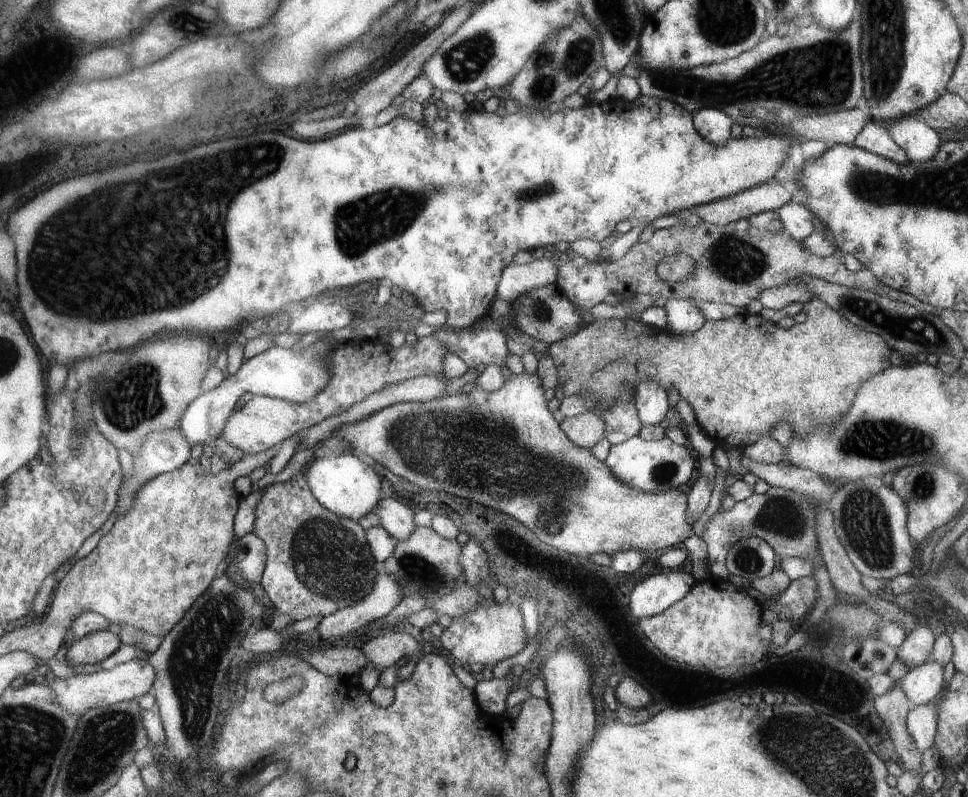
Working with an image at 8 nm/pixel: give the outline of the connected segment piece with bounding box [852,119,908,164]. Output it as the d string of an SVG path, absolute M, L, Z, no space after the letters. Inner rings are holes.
M868 120L863 130L855 136L852 146L860 150L877 154L898 164L907 164L905 152L888 136L888 131L882 124Z

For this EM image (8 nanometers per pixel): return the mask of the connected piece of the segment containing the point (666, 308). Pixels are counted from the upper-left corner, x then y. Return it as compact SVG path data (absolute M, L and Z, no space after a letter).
M668 299L663 304L663 312L665 312L666 327L677 332L677 335L698 330L706 320L693 302L685 299Z

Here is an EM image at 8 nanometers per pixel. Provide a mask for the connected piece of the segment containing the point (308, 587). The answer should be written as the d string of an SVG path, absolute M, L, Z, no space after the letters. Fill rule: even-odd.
M306 476L269 486L257 506L254 534L266 543L268 564L261 586L266 591L275 611L287 614L295 621L312 616L327 616L354 606L366 598L375 586L379 570L375 570L375 556L368 542L367 532L357 520L334 514L311 492Z

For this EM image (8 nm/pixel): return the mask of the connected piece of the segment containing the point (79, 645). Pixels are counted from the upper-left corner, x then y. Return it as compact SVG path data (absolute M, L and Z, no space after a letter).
M108 628L91 632L81 640L75 640L68 649L67 660L69 665L98 664L110 658L123 644L117 634Z

